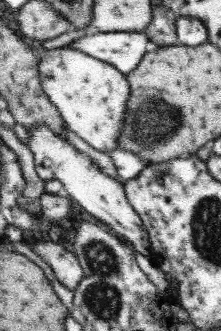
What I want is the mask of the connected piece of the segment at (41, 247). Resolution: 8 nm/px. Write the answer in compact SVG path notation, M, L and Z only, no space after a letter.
M44 238L33 247L33 251L51 265L59 283L63 283L69 291L75 292L83 278L83 271L75 254L67 251L63 244L52 243Z

